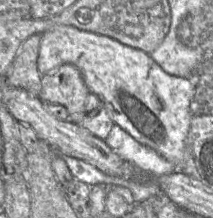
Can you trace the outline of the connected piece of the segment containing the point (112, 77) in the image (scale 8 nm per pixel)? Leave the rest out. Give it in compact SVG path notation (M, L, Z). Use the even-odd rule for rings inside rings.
M58 25L41 34L41 42L40 42L39 53L37 58L37 69L40 75L45 75L45 74L53 72L54 70L56 70L59 66L63 64L72 64L80 71L89 92L92 94L96 94L103 101L108 111L108 114L114 124L120 126L123 130L125 130L128 134L130 134L139 143L155 150L162 157L172 162L176 166L176 169L179 168L184 158L188 133L190 129L191 102L195 92L195 81L194 81L195 78L183 78L183 77L170 75L166 73L152 59L150 54L142 50L126 46L110 37L99 35L92 32L82 31L72 26Z

